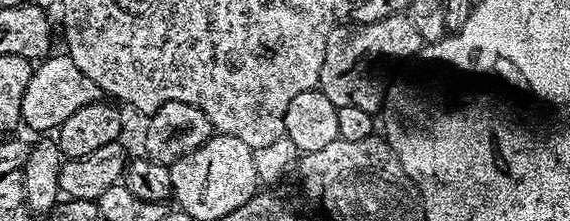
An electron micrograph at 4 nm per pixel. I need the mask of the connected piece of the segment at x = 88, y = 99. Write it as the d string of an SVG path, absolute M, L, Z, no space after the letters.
M66 54L48 55L34 65L29 86L25 90L25 98L21 98L21 121L28 124L35 134L47 134L50 130L58 130L63 125L69 114L81 110L81 106L89 106L101 99L97 82L81 70L77 70L77 62Z

